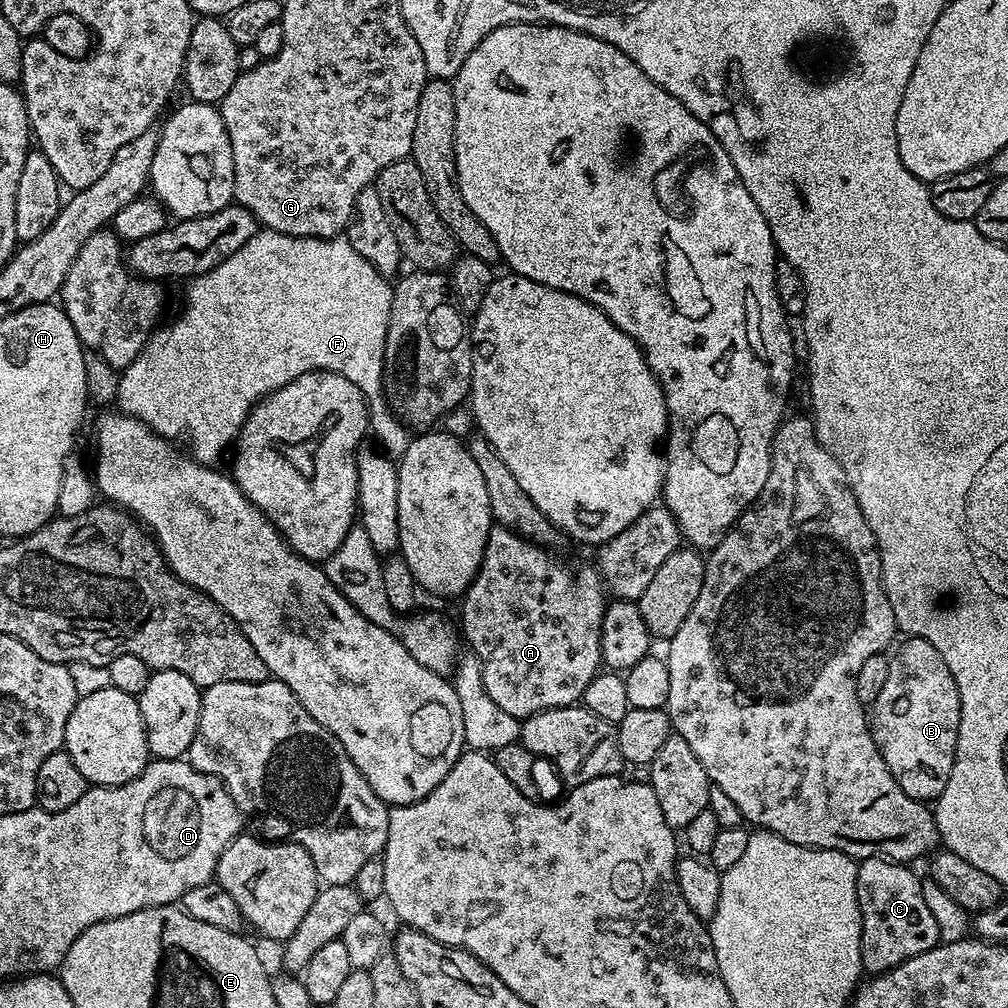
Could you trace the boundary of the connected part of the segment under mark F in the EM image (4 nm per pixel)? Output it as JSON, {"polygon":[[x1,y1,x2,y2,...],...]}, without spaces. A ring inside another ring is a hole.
{"polygon":[[260,230,250,238,250,242,246,242,246,246,242,246,242,250,230,254,230,258,214,266,214,270,189,279,187,284,188,293,184,296,184,309,181,310,180,317,173,324,161,323,142,346,138,358,134,358,134,362,130,362,130,366,126,366,120,372,115,398,119,411,128,416,137,416,142,423,150,426,152,431,170,441,185,440,192,447,191,455,198,463,212,466,228,447,228,451,233,447,234,441,239,437,241,426,258,401,269,396,271,392,277,392,282,386,294,382,294,378,307,372,336,372,354,383,364,396,369,411,368,428,376,436,381,451,394,460,399,459,399,456,405,452,412,437,411,433,400,418,389,409,384,397,384,347,386,330,390,322,393,285,373,264,366,262,366,258,362,258,362,254,358,254,358,250,354,250,354,246,346,238,319,240,313,236,287,236,281,232]]}

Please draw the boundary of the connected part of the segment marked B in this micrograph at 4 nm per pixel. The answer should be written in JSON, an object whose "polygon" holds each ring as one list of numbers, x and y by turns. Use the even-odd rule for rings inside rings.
{"polygon":[[917,636,905,639,905,641,905,644,896,653,891,653,888,669,886,670,886,682,882,685,882,690,878,690,878,698,870,705,870,727,878,754,882,754,886,766,890,766,890,774,894,774,898,786,902,786,902,790,906,790,906,794,910,794,910,798,925,802,935,802,942,794,942,790,946,790,950,770,954,770,954,754,960,737,958,734,958,722,960,721,958,686,954,682,954,674,950,674,950,666,946,666,946,658,942,658,942,654,938,654,938,650,934,650,934,646,930,642,926,642]]}

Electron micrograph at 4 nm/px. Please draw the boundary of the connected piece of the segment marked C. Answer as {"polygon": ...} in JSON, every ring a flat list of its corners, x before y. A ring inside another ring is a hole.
{"polygon":[[871,856,859,861,856,865,856,893,862,922,860,962,865,973,888,972,894,966,898,966,926,950,935,948,937,944,941,943,938,923,935,922,929,907,923,901,921,877,916,877,908,868,911,867,907,863,885,860,883,856]]}

